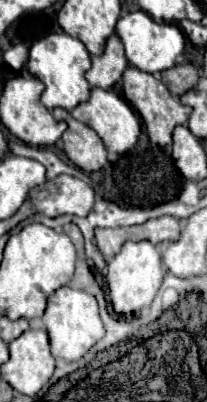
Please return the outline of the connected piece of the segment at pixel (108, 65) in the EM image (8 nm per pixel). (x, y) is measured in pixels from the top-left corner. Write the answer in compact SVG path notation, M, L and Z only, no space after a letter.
M112 34L106 42L106 50L100 56L92 58L92 68L86 72L86 80L90 86L98 86L110 90L122 78L128 60L124 56L124 46L118 34Z

